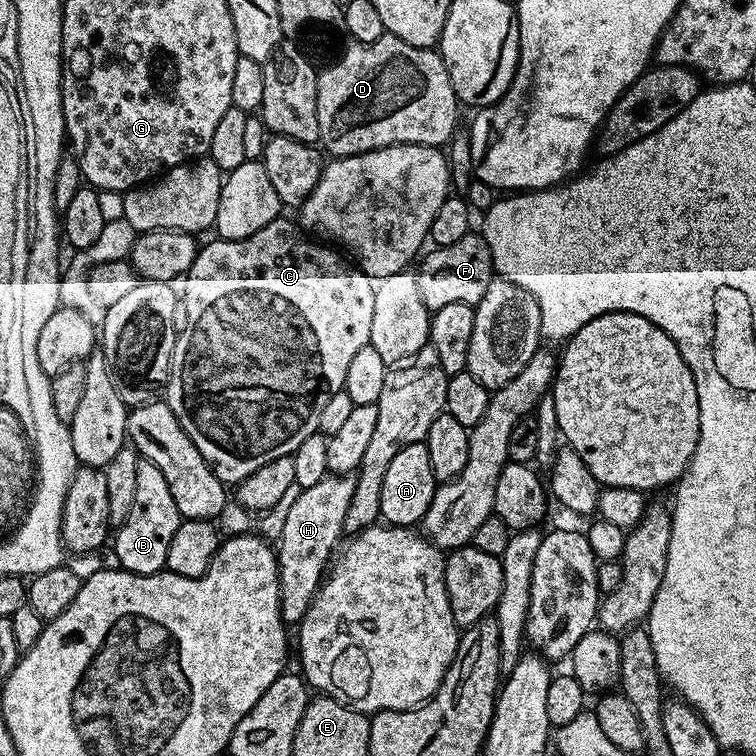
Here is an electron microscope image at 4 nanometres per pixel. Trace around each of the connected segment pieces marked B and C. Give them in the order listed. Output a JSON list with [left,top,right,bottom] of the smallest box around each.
[[114,458,181,576],[166,218,376,486]]

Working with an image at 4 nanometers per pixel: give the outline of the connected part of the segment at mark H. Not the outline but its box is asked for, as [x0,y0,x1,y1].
[274,474,355,625]

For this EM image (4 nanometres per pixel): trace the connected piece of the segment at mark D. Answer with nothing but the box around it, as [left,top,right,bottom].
[318,35,457,157]

